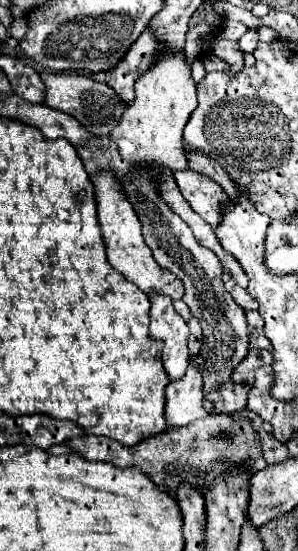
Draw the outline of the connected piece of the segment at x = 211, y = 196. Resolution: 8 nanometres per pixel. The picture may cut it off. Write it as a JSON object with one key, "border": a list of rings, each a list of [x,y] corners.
{"border":[[[191,169],[177,171],[173,177],[179,185],[181,195],[189,201],[193,211],[199,213],[211,225],[211,229],[215,229],[215,225],[219,225],[219,213],[223,211],[223,205],[229,201],[227,193],[209,177]]]}

